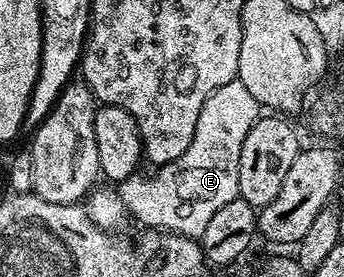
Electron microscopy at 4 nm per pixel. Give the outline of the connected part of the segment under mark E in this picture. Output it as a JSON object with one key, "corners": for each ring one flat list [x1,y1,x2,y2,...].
{"corners":[[238,78,228,81,228,85,220,85,220,89,204,101,200,121,196,121,196,133,192,133,192,145,188,145,180,157,157,168,151,179,141,179,141,174,135,173,117,184,125,214,131,220,139,219,146,227,154,227,150,229,198,239,213,215,228,205,228,201,239,198,240,148,244,137,248,137,248,129,252,129,259,118,256,97,244,89]]}

